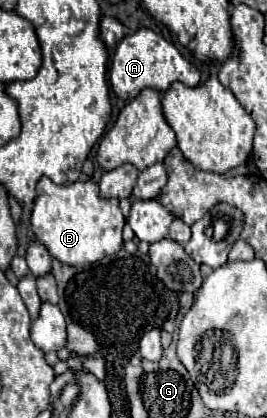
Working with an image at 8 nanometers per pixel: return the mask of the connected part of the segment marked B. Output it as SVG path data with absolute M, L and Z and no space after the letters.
M42 177L36 187L36 201L32 211L32 231L40 243L46 245L50 255L66 265L80 267L96 263L122 249L122 227L126 223L118 199L100 199L94 181L76 181L72 185L56 185Z

